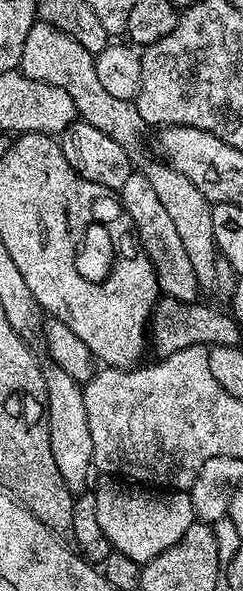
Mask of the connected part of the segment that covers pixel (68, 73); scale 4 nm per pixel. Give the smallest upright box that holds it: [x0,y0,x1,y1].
[18,20,218,291]

